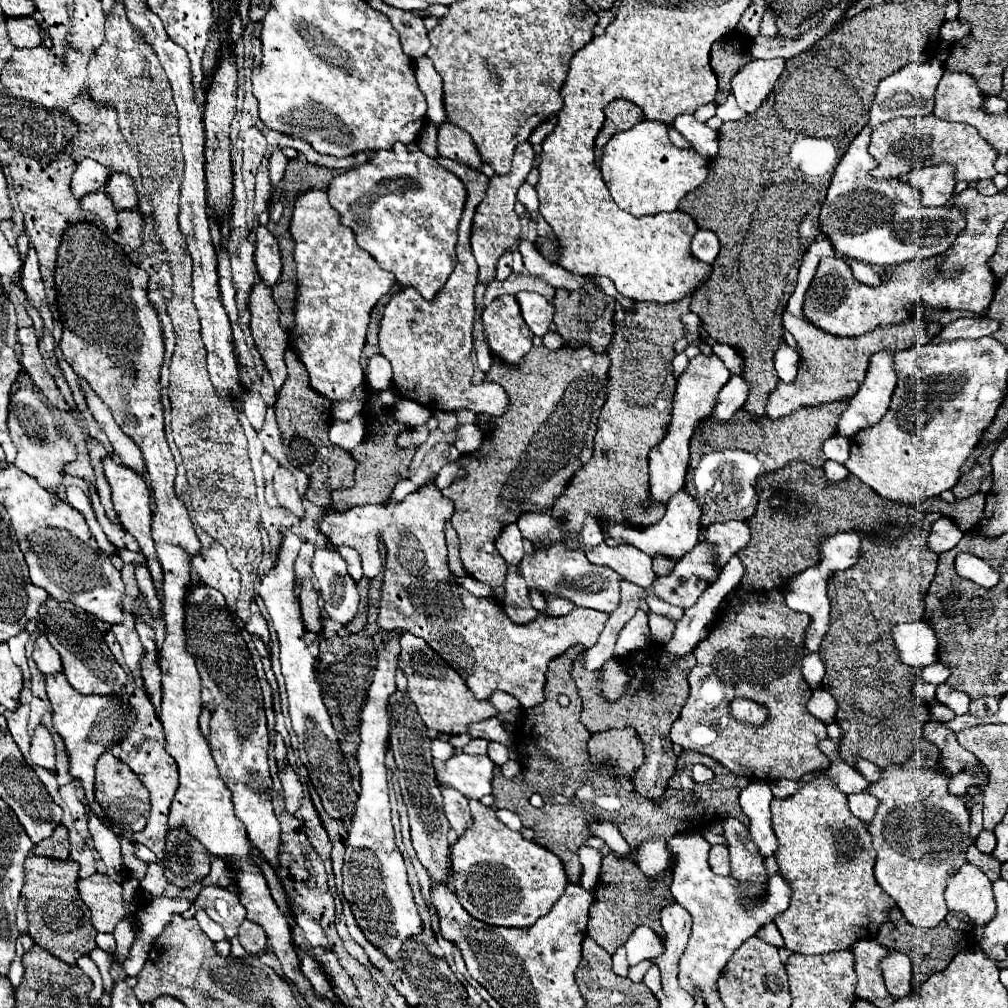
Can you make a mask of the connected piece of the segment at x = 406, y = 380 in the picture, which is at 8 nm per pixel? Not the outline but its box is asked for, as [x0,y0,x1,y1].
[380,159,488,411]

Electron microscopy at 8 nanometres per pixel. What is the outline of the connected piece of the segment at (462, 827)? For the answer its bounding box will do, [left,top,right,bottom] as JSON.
[442,787,472,837]

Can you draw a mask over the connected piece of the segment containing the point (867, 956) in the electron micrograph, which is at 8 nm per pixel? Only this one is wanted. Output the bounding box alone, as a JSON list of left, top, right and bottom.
[852,939,888,1001]

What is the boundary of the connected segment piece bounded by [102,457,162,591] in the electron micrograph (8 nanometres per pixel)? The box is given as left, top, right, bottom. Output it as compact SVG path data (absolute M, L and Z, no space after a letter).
M104 457L102 461L102 467L104 467L104 477L112 489L112 505L118 513L118 519L122 523L122 527L138 541L140 545L140 551L146 555L148 559L148 569L152 579L154 579L154 585L156 589L160 591L162 589L162 567L160 567L160 561L156 557L156 549L154 549L154 541L152 541L152 535L150 535L150 523L152 523L152 509L150 509L150 491L144 483L144 479L140 475L136 475L134 471L130 471L128 467L124 465L118 465L114 463L110 457Z

